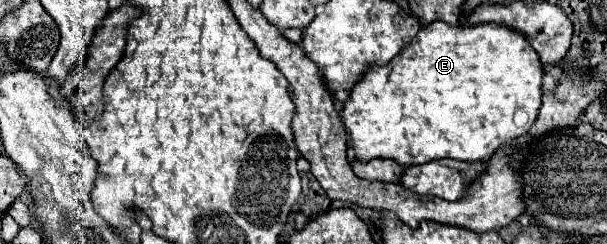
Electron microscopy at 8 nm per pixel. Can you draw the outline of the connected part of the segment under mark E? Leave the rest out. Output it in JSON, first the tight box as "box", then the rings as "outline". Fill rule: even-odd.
{"box":[342,22,542,166],"outline":[[[432,22],[390,64],[370,68],[354,86],[342,112],[350,134],[348,146],[356,150],[354,158],[362,162],[392,158],[402,166],[414,166],[440,158],[464,162],[488,160],[502,144],[532,128],[542,106],[542,76],[542,62],[520,32],[498,24],[464,28]]]}

